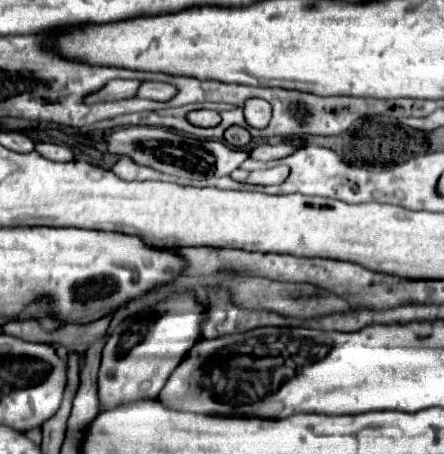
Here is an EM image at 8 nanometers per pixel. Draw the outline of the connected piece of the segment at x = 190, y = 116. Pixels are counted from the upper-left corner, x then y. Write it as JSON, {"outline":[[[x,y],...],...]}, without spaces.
{"outline":[[[192,110],[186,114],[186,120],[192,122],[194,126],[218,126],[220,124],[220,114],[214,110]]]}

